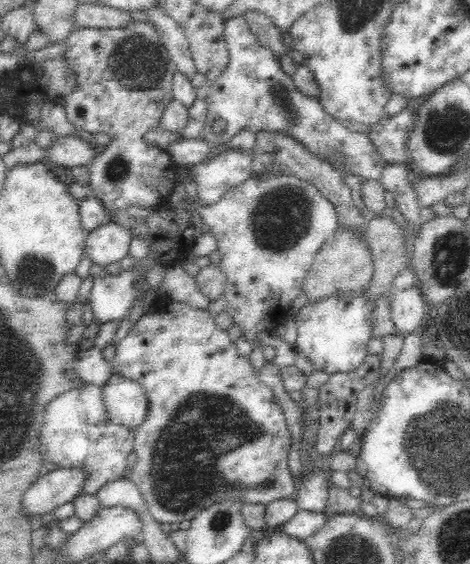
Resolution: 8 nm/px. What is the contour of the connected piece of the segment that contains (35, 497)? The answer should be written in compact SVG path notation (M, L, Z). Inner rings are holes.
M79 469L43 471L22 495L21 513L26 517L40 517L56 508L73 502L79 496L85 474Z

